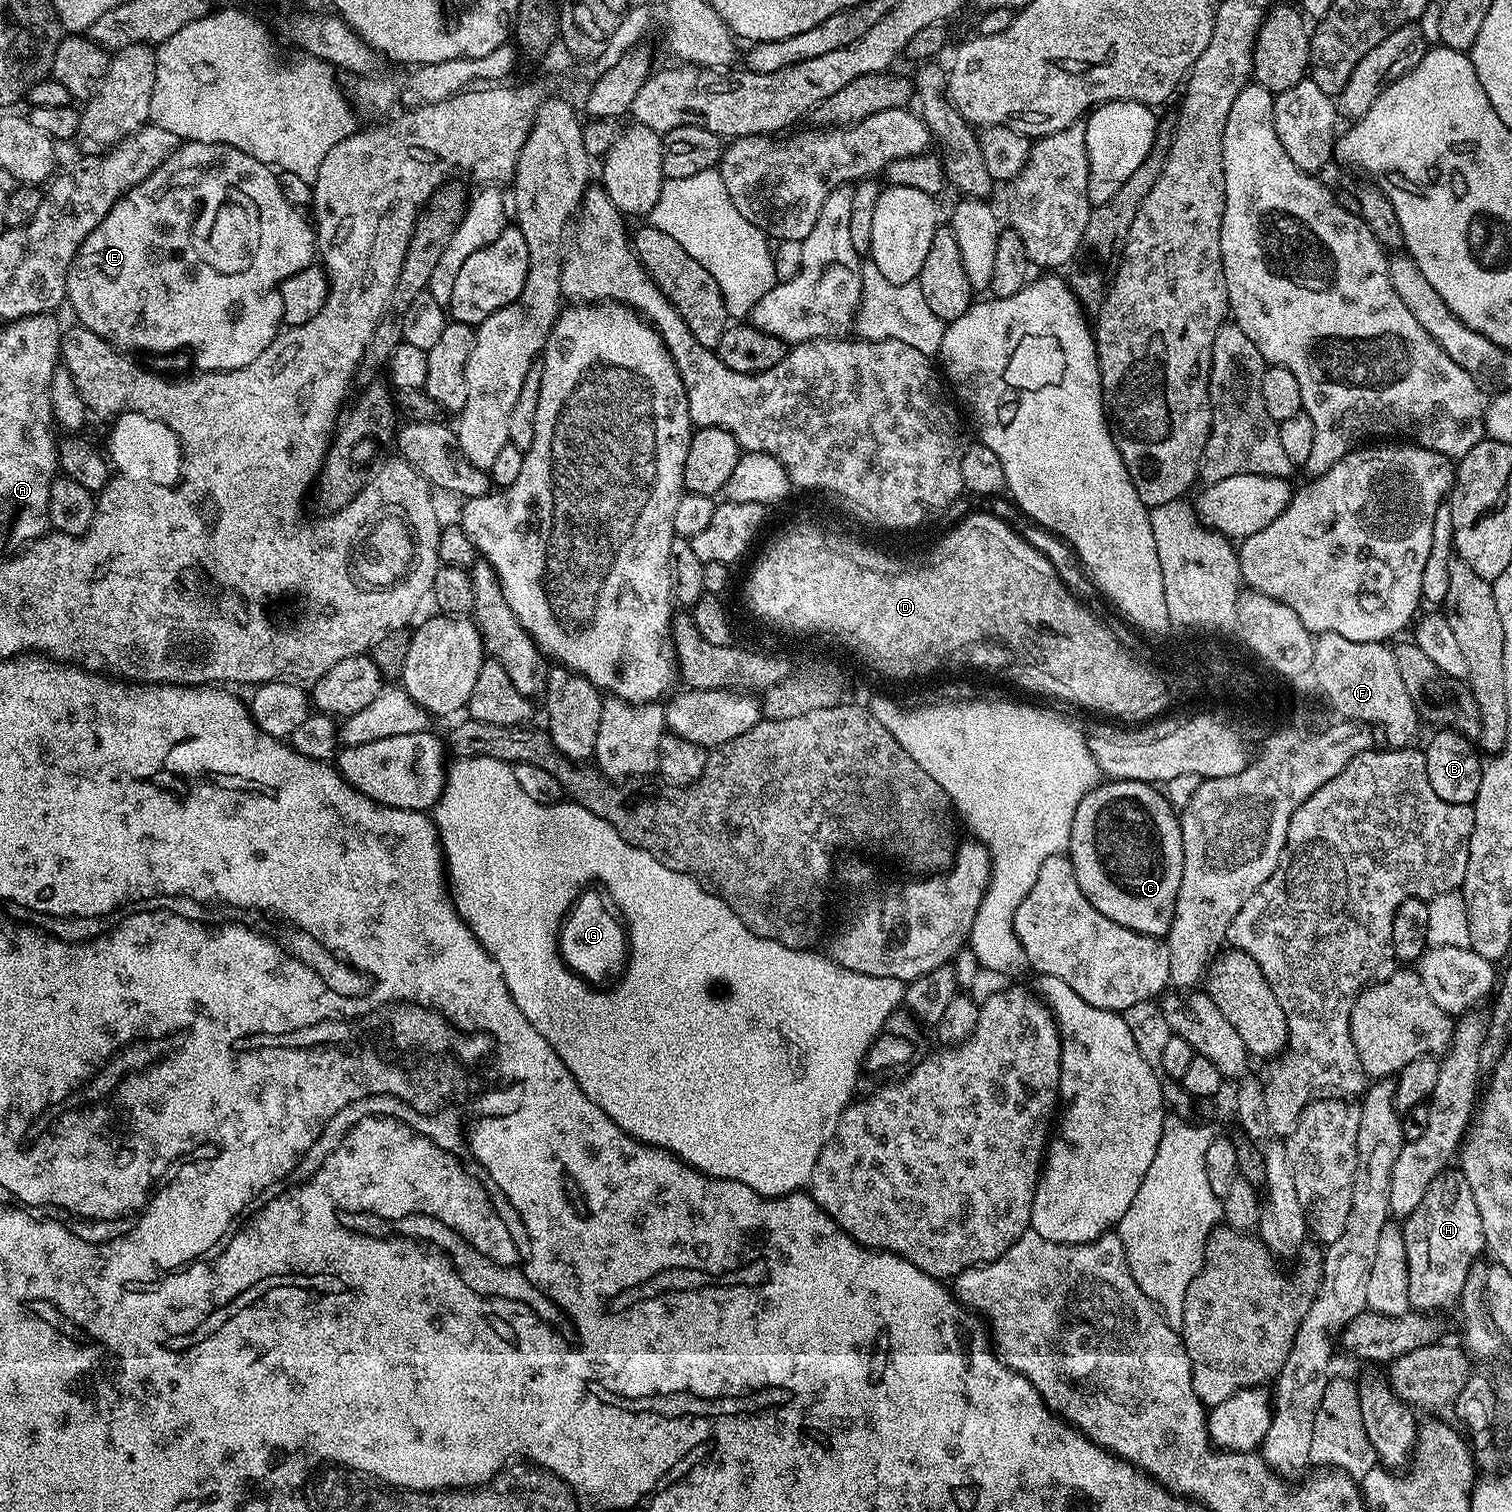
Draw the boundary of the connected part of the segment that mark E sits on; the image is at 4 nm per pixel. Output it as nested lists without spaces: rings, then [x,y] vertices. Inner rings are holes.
[[[197,140],[181,143],[141,184],[135,184],[129,192],[124,193],[102,218],[100,225],[82,242],[80,251],[68,267],[67,307],[76,311],[76,316],[80,319],[77,321],[83,327],[120,350],[131,350],[133,353],[172,352],[175,348],[189,348],[196,355],[197,369],[200,372],[229,372],[250,366],[250,362],[254,362],[254,358],[258,358],[258,354],[262,354],[262,350],[266,350],[266,346],[270,346],[272,339],[281,331],[282,298],[278,294],[281,282],[290,278],[290,274],[298,274],[298,270],[309,267],[317,255],[313,225],[300,216],[303,216],[301,209],[286,202],[279,175],[267,164],[258,162],[258,158],[229,144],[211,144]]]

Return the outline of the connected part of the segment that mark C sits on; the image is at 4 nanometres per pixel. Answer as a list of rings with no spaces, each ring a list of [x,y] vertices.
[[[1108,778],[1091,788],[1086,798],[1078,802],[1078,810],[1074,810],[1066,855],[1074,866],[1082,894],[1086,894],[1086,898],[1090,898],[1096,909],[1110,918],[1110,922],[1118,922],[1118,926],[1126,926],[1138,934],[1167,937],[1178,890],[1182,886],[1184,847],[1177,809],[1168,803],[1167,796],[1159,787],[1137,780]]]

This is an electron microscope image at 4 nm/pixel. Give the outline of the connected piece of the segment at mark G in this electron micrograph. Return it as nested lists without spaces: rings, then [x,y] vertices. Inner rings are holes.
[[[585,889],[565,917],[558,937],[558,954],[564,964],[585,983],[593,986],[605,985],[606,980],[619,977],[627,961],[625,929],[607,907],[607,901],[597,889]]]

